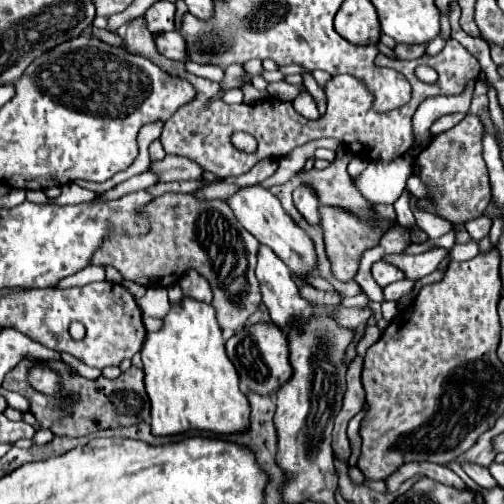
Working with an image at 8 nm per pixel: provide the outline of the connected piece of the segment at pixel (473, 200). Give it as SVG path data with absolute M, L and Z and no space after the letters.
M465 115L459 125L435 135L415 157L415 175L429 187L429 197L417 199L417 209L441 215L453 225L465 225L467 221L483 215L491 201L491 181L483 161L483 133L485 125L481 119L477 115Z

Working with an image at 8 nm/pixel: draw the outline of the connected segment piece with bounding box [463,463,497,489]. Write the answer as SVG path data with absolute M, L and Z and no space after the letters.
M465 463L465 465L463 465L463 471L465 471L479 487L483 487L483 489L493 489L493 487L497 487L497 481L491 477L489 469L483 469L483 467L479 467L479 465Z

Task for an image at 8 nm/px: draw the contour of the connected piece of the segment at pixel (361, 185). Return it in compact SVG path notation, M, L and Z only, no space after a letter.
M413 157L375 161L353 181L369 203L395 203L405 189L407 177L413 173Z

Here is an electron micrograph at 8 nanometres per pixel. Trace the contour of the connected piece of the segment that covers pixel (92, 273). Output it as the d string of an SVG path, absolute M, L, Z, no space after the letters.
M89 265L87 269L59 281L57 287L81 287L81 285L89 285L93 281L105 281L105 269L103 267L95 267L95 265Z

